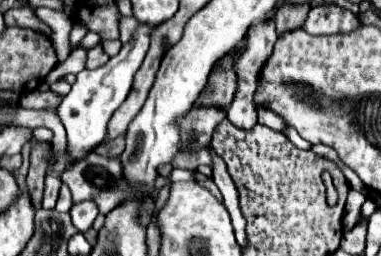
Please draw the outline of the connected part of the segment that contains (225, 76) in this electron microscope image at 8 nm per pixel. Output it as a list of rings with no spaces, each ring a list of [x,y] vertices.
[[[246,39],[242,43],[238,43],[238,47],[234,47],[228,55],[224,55],[214,65],[214,71],[210,73],[210,79],[208,79],[202,95],[198,97],[198,103],[194,103],[194,107],[218,107],[218,109],[230,107],[234,93],[236,93],[234,63],[236,63],[236,57],[244,49],[246,49]]]

